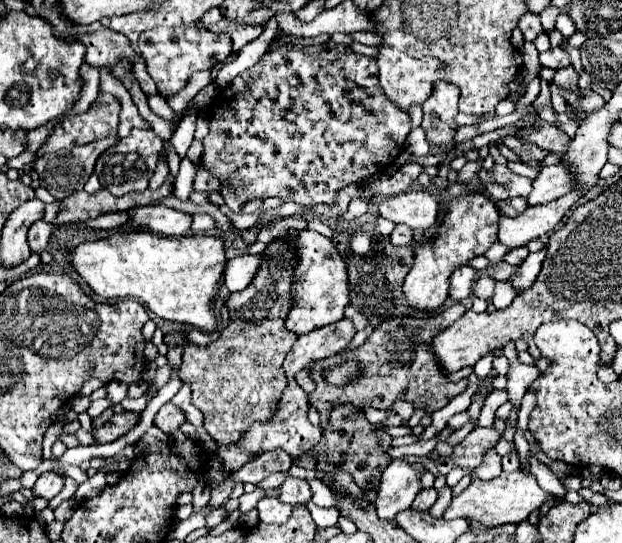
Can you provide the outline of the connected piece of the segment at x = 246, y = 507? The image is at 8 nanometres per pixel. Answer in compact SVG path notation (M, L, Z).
M254 489L252 493L242 495L242 497L240 497L240 507L238 507L240 515L248 513L250 509L254 509L254 507L256 507L256 503L258 503L262 497L264 497L264 491L262 491L262 489Z

